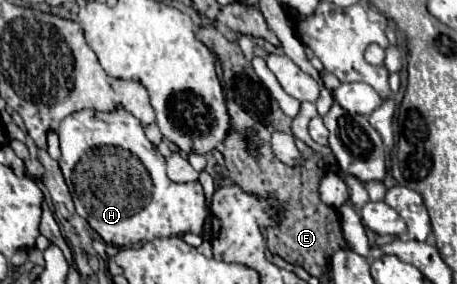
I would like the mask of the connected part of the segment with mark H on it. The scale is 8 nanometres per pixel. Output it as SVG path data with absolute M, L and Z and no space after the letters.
M117 107L113 113L95 113L89 109L77 111L65 117L57 129L61 141L61 171L71 193L87 211L87 223L109 245L131 247L135 243L147 243L157 237L171 237L183 233L201 233L207 217L205 197L199 181L177 185L165 173L165 159L157 147L145 137L143 125L125 109Z

